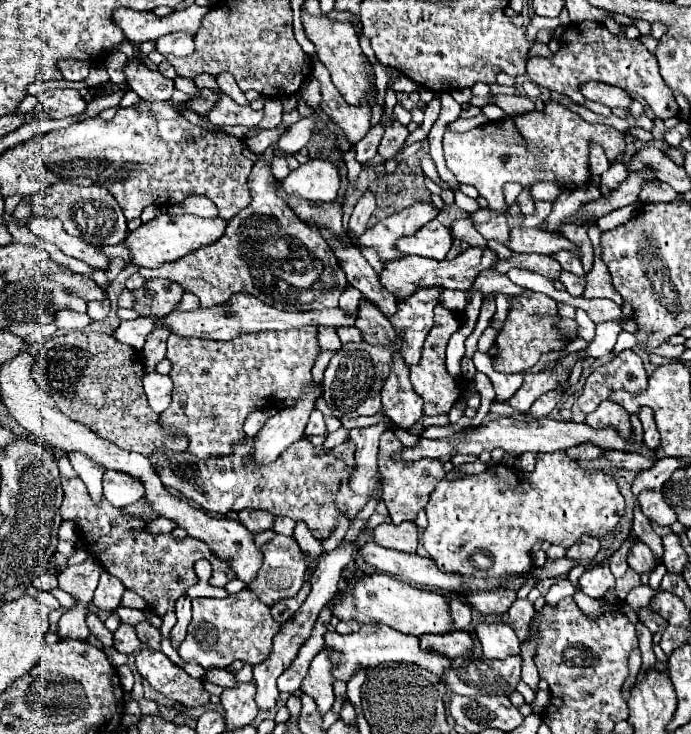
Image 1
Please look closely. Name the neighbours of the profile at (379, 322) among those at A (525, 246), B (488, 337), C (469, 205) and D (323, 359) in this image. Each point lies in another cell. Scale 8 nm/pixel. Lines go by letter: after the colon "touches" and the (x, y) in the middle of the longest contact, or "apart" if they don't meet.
A: apart
B: apart
C: apart
D: apart

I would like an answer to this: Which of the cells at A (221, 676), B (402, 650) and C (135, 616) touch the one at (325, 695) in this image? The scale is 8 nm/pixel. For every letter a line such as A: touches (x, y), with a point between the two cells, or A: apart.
A: apart
B: touches (331, 661)
C: apart

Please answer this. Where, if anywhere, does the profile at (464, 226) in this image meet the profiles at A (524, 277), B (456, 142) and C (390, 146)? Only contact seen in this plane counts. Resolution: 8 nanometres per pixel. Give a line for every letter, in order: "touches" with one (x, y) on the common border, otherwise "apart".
A: apart
B: apart
C: apart

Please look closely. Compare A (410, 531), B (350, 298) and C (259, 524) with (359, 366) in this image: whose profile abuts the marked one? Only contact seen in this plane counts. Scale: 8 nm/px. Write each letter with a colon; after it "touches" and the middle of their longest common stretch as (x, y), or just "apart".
A: apart
B: apart
C: apart

